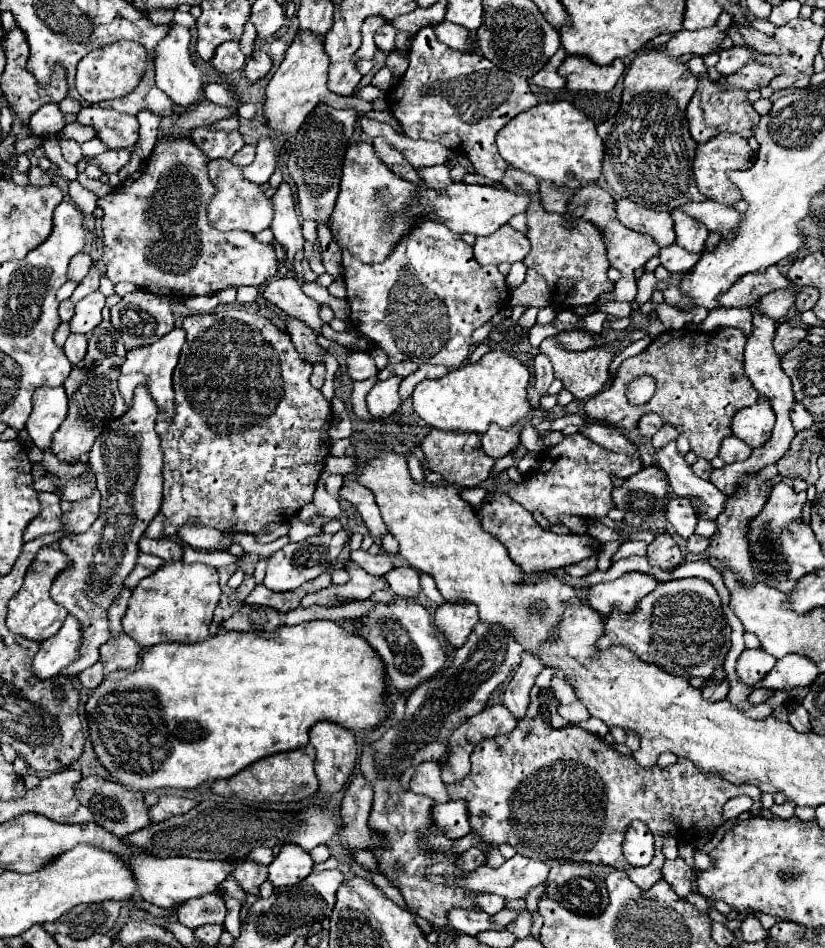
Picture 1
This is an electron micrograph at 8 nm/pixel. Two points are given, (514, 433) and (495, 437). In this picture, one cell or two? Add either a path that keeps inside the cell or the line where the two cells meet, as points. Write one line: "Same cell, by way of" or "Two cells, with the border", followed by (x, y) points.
Same cell, by way of (502, 447)

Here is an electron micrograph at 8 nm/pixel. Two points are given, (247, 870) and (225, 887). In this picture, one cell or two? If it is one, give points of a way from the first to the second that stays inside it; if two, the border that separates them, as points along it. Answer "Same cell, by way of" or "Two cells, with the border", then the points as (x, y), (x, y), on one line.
Two cells, with the border (230, 878), (236, 879), (236, 882), (244, 889), (244, 892), (246, 892), (247, 895)

